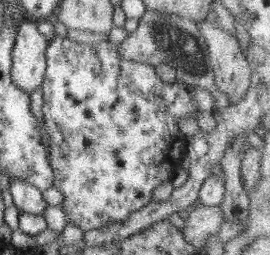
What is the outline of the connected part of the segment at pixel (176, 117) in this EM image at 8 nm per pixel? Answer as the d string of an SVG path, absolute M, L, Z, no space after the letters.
M59 35L48 43L46 50L42 111L53 186L63 194L61 207L69 222L84 232L101 228L112 220L127 219L150 203L159 185L171 181L187 146L178 121L195 117L199 111L193 101L197 83L191 85L179 78L167 83L155 73L153 65L122 59L118 55L119 45L111 41L90 45Z

